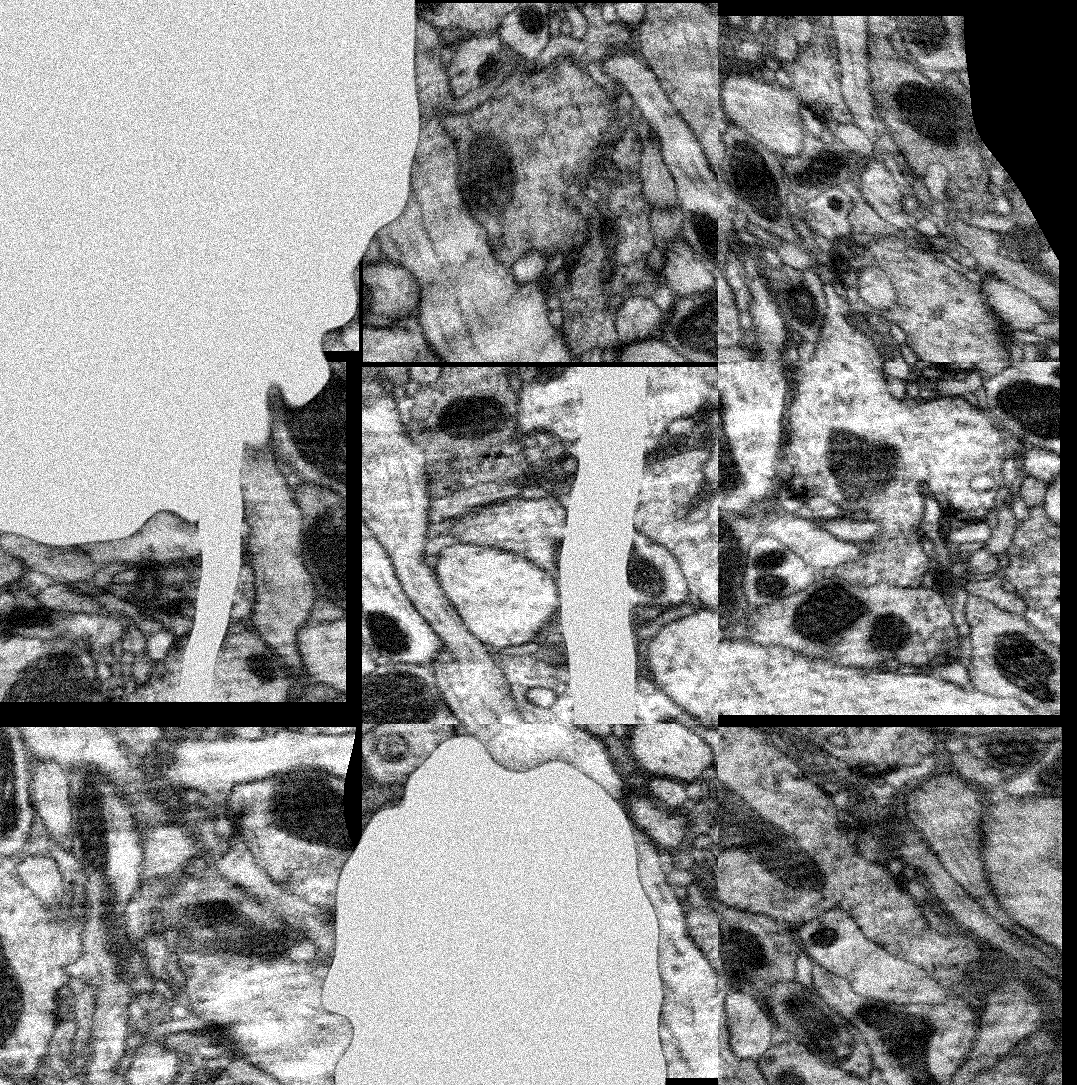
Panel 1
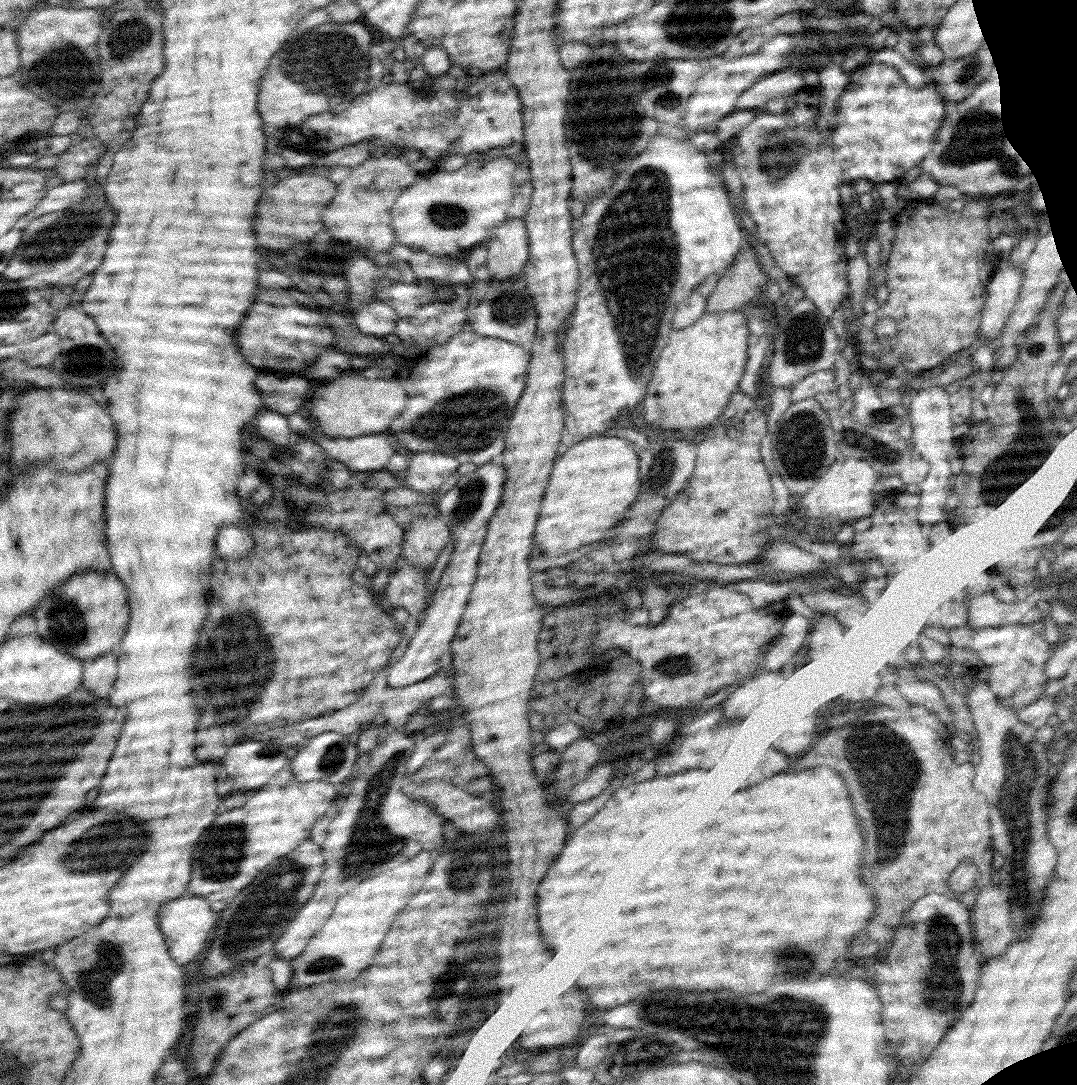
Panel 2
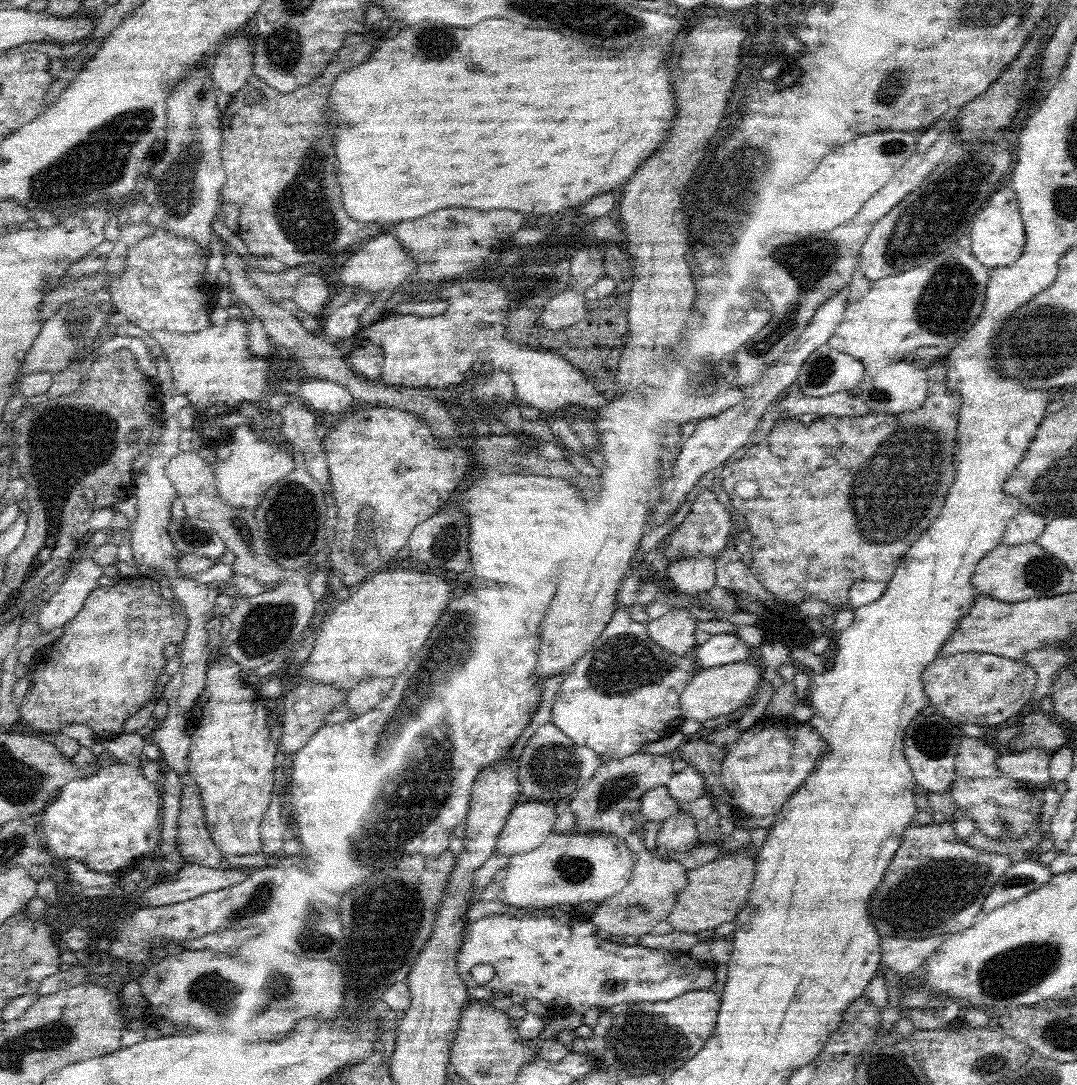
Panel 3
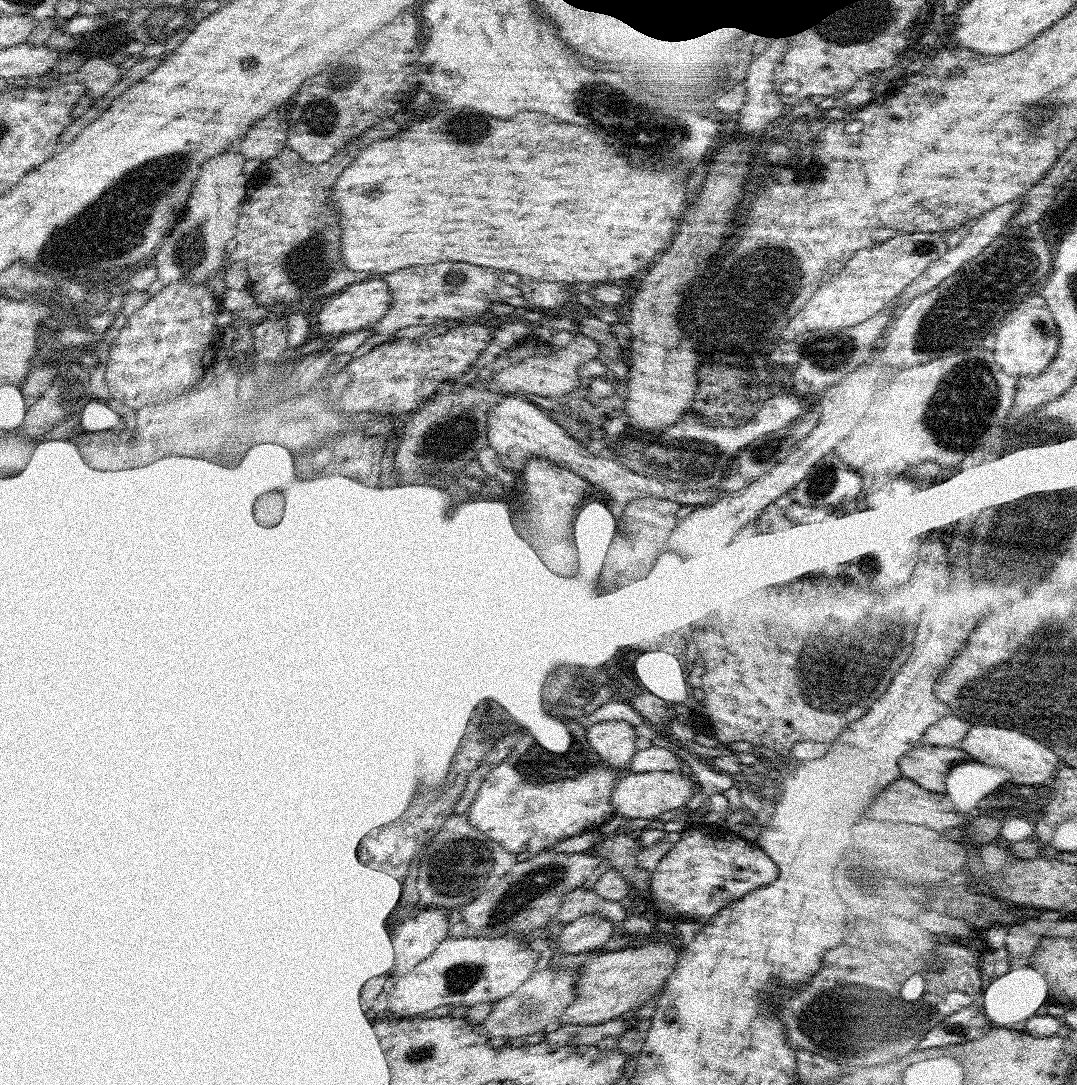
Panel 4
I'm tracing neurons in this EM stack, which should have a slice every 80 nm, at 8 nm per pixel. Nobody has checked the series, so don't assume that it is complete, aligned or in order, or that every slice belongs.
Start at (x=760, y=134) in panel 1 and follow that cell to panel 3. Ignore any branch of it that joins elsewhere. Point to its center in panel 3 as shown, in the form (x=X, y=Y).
(x=254, y=467)

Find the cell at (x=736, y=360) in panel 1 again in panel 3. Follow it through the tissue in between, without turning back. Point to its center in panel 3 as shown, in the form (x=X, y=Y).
(x=304, y=706)

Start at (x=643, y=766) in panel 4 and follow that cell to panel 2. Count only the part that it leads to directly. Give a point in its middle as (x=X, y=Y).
(x=361, y=453)

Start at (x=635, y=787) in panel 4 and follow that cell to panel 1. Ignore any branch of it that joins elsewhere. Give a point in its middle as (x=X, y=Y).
(x=672, y=749)

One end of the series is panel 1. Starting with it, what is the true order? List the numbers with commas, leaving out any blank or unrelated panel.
1, 2, 3, 4

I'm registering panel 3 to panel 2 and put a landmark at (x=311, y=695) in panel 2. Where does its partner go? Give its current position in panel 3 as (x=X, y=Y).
(x=827, y=439)

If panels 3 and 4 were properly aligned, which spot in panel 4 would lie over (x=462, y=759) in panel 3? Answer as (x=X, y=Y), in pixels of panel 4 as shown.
(x=368, y=850)

